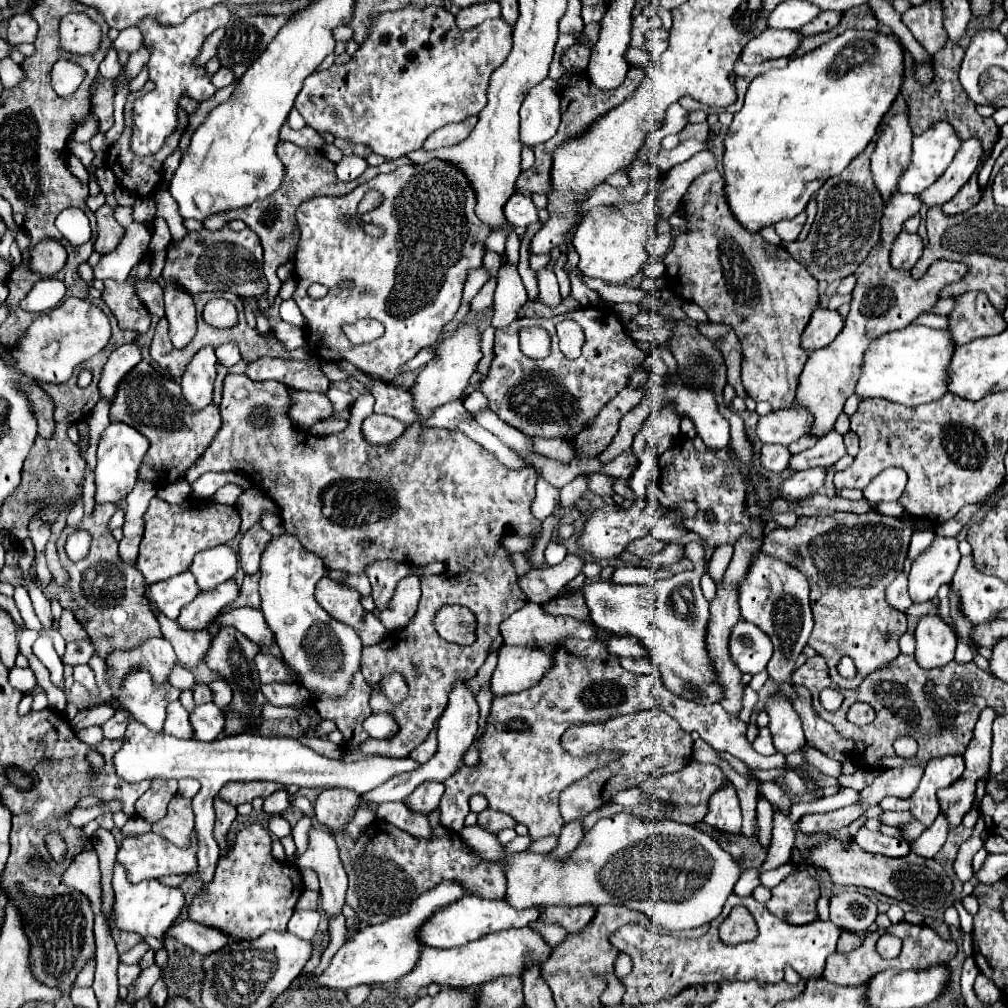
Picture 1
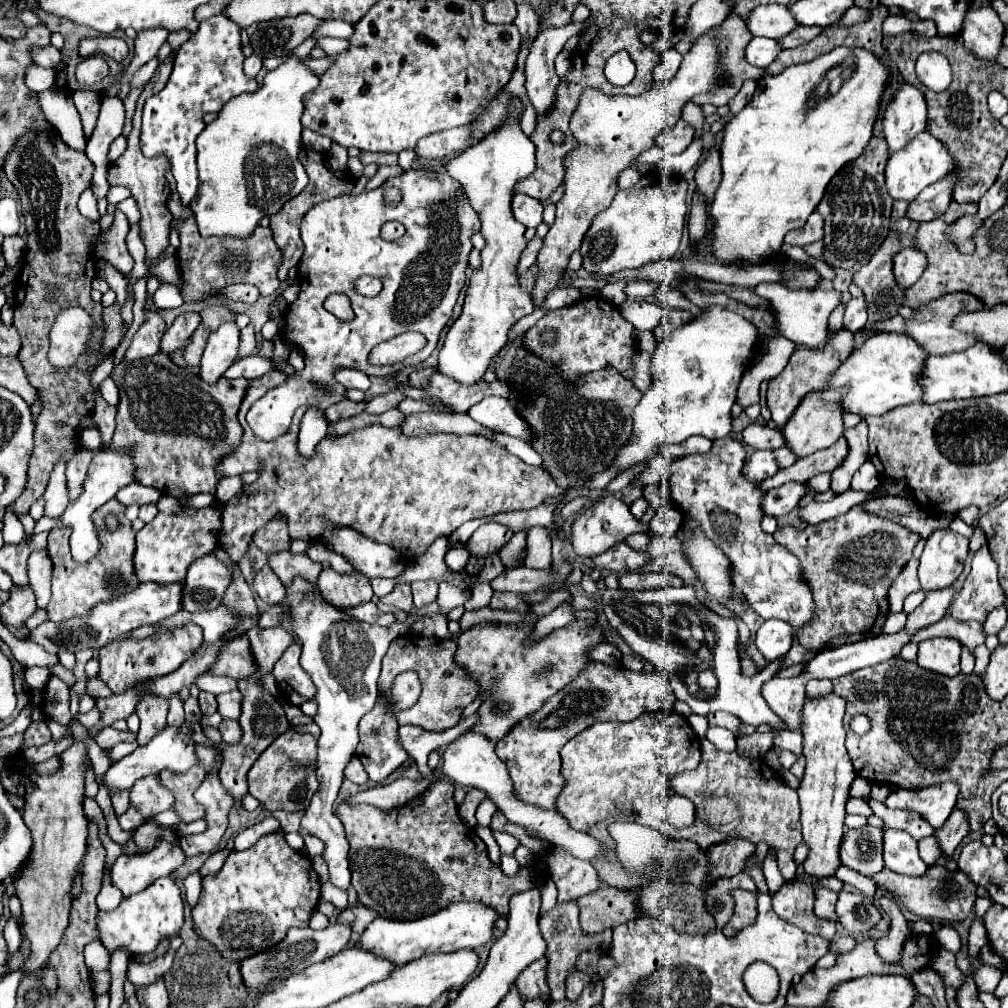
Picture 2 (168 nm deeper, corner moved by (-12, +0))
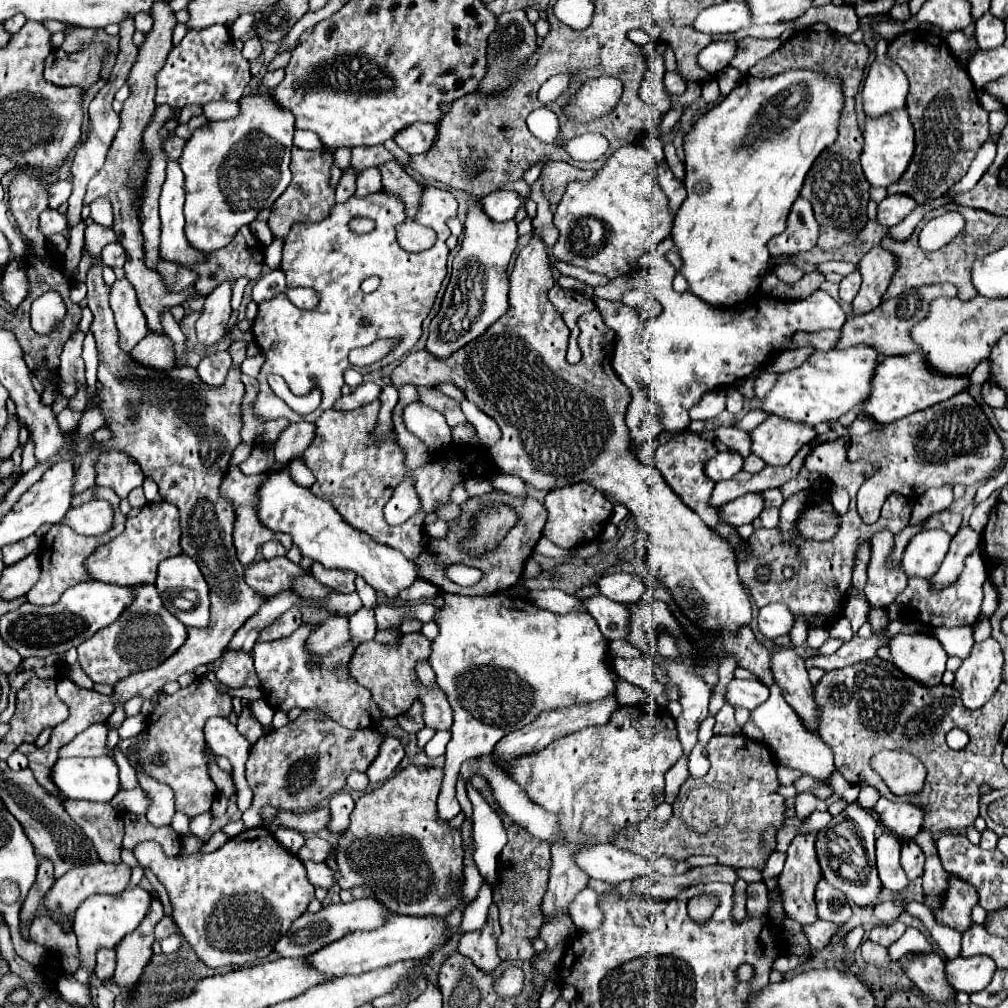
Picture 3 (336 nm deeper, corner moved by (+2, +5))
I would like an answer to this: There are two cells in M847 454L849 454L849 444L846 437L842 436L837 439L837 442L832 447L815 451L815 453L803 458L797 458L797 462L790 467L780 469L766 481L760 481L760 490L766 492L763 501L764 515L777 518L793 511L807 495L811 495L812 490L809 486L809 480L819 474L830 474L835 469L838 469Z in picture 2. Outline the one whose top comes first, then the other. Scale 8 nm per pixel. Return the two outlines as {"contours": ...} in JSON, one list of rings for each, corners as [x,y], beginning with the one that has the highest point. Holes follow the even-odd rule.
{"contours":[[[[844,436],[839,437],[832,447],[797,458],[797,462],[790,467],[780,469],[766,481],[760,481],[759,488],[767,492],[789,482],[809,482],[819,474],[830,474],[839,468],[847,454],[849,454],[848,441]]],[[[789,482],[775,489],[770,489],[764,495],[764,515],[780,517],[793,511],[812,490],[809,482]]]]}

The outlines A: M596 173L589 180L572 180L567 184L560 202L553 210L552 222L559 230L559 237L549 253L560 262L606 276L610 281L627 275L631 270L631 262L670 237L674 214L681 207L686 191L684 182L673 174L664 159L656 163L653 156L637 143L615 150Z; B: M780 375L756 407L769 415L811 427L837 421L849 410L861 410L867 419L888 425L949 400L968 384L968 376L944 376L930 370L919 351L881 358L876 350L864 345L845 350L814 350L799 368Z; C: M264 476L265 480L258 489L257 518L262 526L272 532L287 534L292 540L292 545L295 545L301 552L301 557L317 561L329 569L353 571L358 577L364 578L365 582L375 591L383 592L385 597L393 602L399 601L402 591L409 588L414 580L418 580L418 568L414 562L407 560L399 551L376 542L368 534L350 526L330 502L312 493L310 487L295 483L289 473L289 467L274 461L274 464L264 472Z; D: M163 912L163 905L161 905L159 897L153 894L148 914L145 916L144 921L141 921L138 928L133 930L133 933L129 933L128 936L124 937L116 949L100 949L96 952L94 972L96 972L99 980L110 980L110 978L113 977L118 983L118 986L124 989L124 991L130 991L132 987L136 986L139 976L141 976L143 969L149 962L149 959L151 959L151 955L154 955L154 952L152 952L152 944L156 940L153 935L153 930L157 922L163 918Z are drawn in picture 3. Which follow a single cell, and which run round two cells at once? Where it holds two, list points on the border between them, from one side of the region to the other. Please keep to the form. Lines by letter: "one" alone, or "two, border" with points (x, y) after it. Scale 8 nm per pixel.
A: two, border (655, 162), (653, 169), (657, 183), (667, 197), (669, 208), (673, 214)
B: two, border (881, 358), (872, 372), (871, 387), (859, 409)
C: one
D: two, border (116, 949), (115, 963), (113, 976)

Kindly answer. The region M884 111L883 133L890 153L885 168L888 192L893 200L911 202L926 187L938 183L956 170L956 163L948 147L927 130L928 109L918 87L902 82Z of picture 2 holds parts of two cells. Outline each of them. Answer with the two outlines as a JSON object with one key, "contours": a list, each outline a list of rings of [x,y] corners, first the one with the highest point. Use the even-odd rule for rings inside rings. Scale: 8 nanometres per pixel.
{"contours":[[[[902,82],[884,111],[883,133],[889,153],[904,149],[918,133],[927,130],[928,109],[918,87]]],[[[922,131],[904,149],[890,153],[885,168],[886,187],[893,200],[911,202],[926,187],[938,183],[956,169],[956,163],[948,147],[941,140],[933,137],[929,131]]]]}

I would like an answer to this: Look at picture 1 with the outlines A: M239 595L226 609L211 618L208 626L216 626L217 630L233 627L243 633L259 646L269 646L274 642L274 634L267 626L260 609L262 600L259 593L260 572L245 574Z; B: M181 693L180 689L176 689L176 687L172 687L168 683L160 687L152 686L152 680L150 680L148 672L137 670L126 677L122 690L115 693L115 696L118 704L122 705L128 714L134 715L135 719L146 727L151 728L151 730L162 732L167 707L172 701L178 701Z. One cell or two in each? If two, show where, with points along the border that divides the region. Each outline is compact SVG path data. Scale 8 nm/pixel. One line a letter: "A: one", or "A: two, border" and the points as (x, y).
A: two, border (225, 609), (245, 605), (259, 609)
B: one

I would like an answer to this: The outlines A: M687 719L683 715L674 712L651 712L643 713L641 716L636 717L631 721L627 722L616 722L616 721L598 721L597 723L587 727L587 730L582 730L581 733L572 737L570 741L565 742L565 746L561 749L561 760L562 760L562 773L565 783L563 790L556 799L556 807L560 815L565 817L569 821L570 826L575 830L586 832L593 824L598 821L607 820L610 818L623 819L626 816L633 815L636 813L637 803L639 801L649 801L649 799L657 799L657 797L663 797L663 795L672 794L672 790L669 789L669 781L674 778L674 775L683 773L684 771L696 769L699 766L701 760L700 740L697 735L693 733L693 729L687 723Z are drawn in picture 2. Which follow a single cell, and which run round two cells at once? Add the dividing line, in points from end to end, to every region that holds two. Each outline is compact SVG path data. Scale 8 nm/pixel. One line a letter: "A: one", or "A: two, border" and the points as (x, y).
A: one

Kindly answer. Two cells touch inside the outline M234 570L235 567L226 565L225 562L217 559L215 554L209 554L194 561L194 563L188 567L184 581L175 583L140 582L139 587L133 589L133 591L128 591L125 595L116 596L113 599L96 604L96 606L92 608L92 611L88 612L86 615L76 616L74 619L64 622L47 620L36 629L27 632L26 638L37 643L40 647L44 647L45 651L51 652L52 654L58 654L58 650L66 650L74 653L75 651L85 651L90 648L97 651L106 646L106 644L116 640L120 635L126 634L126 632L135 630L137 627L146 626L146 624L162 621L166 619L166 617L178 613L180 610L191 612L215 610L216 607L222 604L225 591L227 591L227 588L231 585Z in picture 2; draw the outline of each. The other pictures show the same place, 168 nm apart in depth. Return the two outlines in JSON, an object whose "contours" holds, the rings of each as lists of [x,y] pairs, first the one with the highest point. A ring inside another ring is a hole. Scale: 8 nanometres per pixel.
{"contours":[[[[209,554],[194,561],[184,576],[182,610],[191,612],[215,610],[222,604],[235,567]]],[[[184,581],[175,583],[140,582],[139,587],[133,591],[96,604],[86,615],[76,616],[74,619],[64,622],[47,620],[36,629],[27,632],[26,638],[52,654],[58,654],[58,650],[74,653],[90,648],[97,651],[126,632],[146,626],[146,624],[157,623],[178,613],[182,610],[183,587]]]]}

